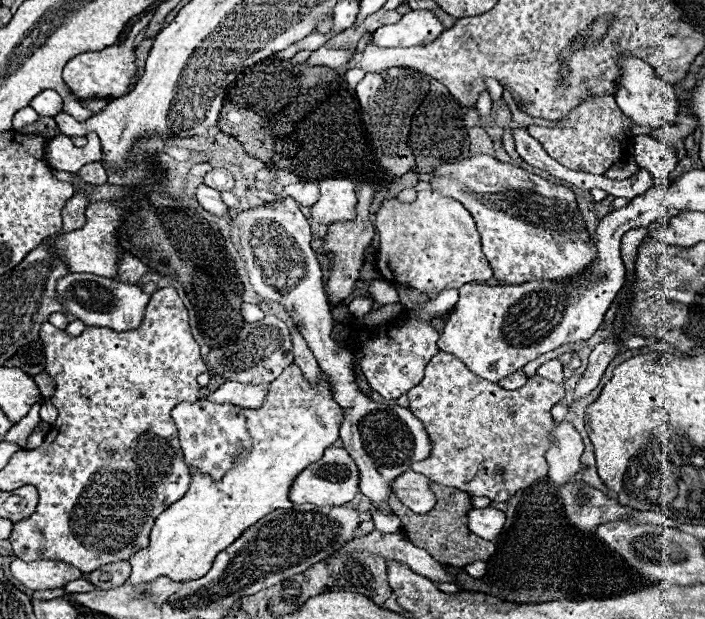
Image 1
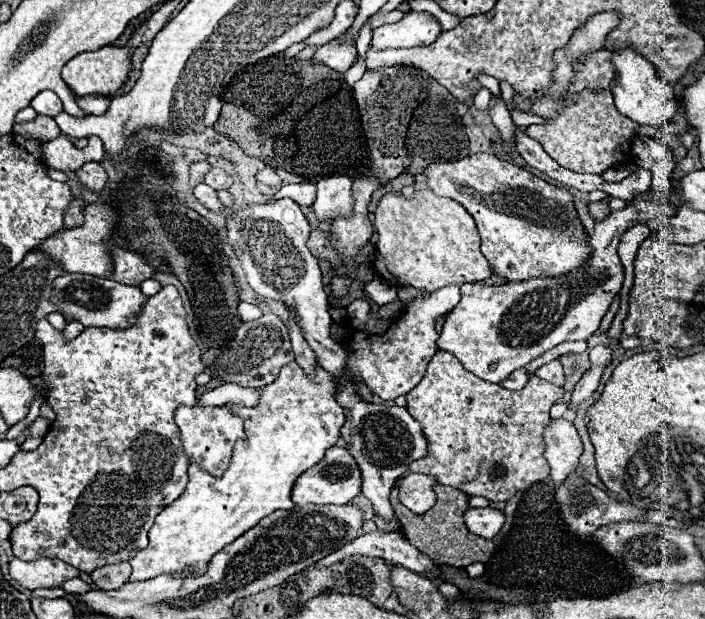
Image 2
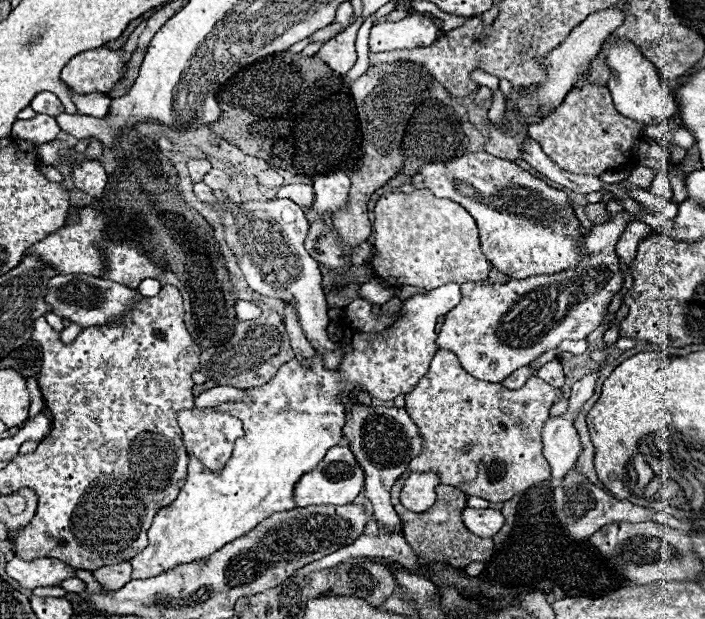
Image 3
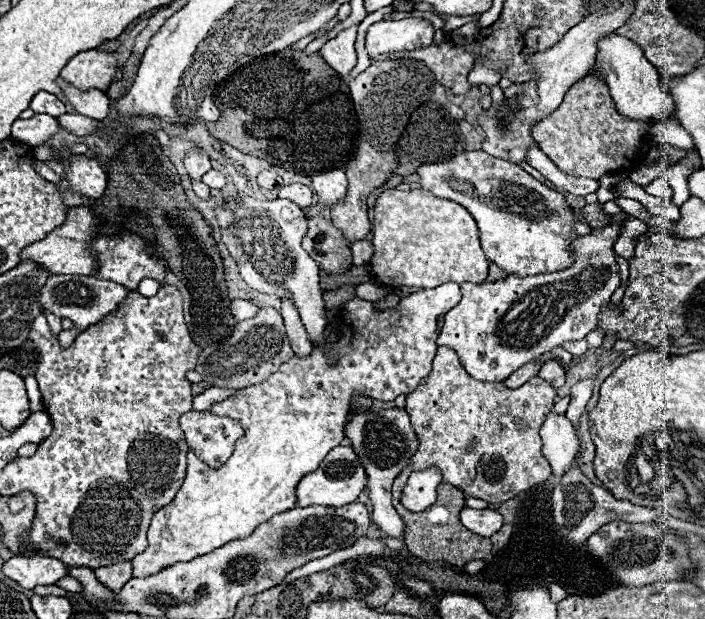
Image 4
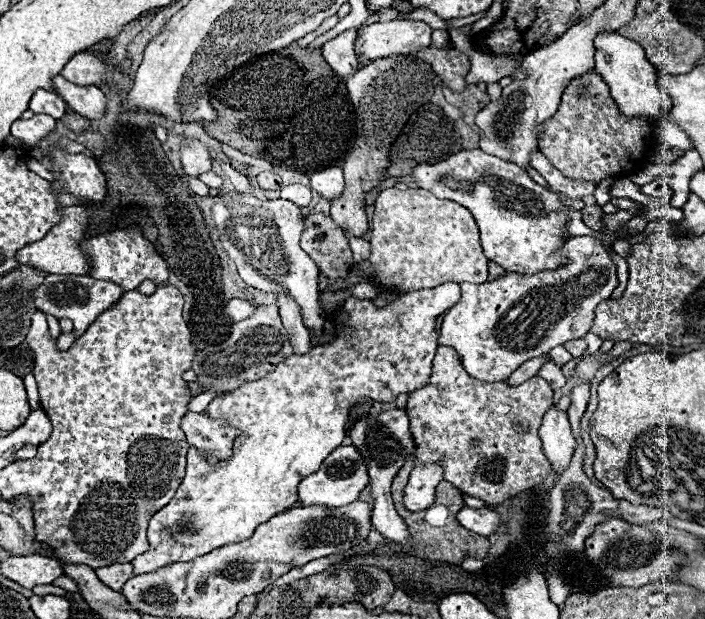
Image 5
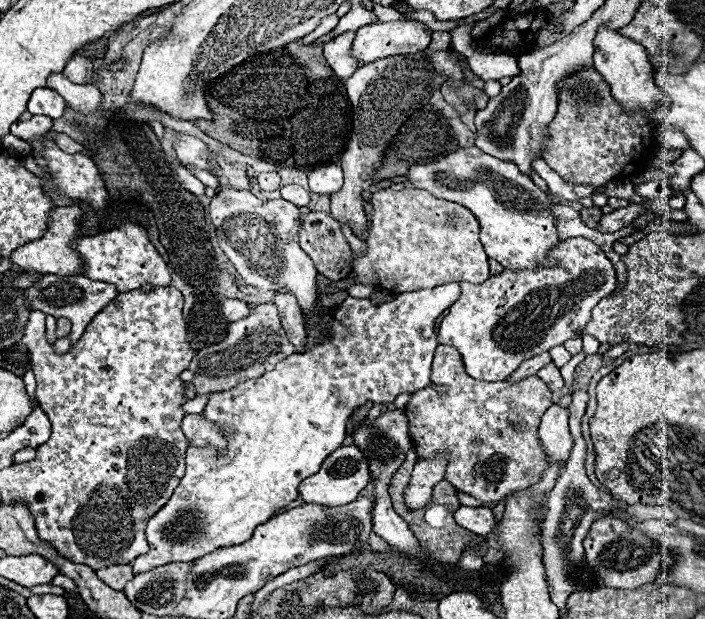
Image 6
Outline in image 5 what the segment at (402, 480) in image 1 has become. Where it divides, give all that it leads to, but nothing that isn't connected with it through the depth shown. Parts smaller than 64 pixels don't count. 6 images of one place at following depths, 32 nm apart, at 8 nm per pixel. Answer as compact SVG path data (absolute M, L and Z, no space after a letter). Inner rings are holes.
M438 462L416 466L410 474L408 486L404 488L404 506L408 510L426 510L434 502L434 490L442 482L444 468Z

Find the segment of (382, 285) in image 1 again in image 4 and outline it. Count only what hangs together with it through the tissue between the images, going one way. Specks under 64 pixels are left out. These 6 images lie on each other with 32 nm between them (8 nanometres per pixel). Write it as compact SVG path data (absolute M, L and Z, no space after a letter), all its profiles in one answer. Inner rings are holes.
M370 280L370 282L362 282L362 284L358 284L356 290L354 290L354 294L356 294L358 298L362 298L362 300L376 302L376 300L388 296L388 294L390 294L390 288L378 284L378 282L374 282L374 280Z

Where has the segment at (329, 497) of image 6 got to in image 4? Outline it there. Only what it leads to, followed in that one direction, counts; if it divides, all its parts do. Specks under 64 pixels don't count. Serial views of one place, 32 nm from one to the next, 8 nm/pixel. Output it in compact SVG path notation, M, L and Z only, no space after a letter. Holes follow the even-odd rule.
M336 446L320 464L320 468L308 476L304 476L296 488L298 506L346 506L358 498L368 482L364 466L360 466L360 458L352 450L352 446Z

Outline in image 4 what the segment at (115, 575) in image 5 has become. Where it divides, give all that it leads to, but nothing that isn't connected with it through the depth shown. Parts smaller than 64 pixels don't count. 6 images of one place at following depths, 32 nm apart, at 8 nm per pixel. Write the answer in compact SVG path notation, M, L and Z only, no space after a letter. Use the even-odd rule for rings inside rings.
M122 562L122 564L96 568L94 574L106 588L112 588L114 592L118 592L132 578L132 564L130 562Z

